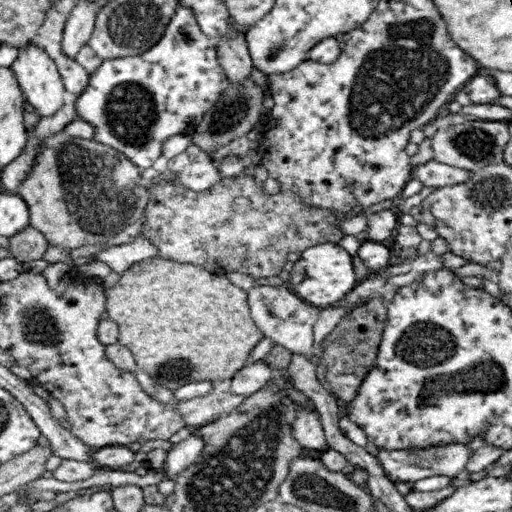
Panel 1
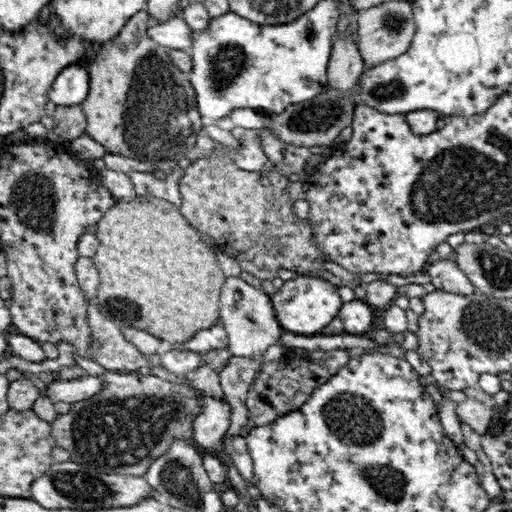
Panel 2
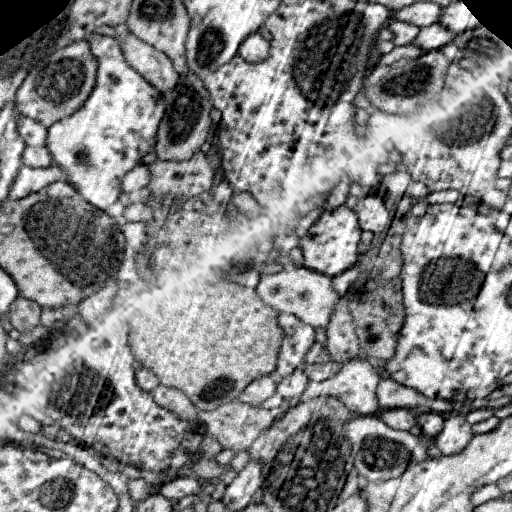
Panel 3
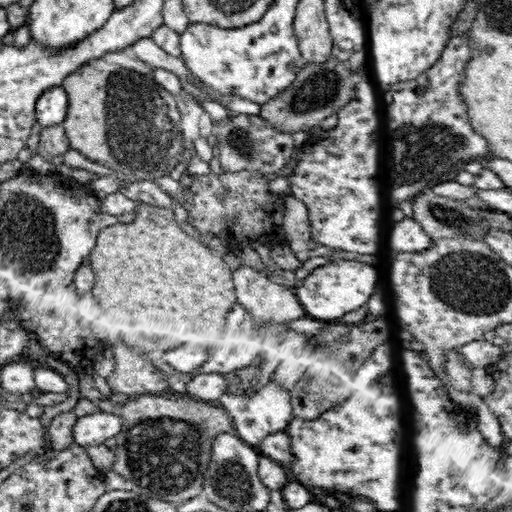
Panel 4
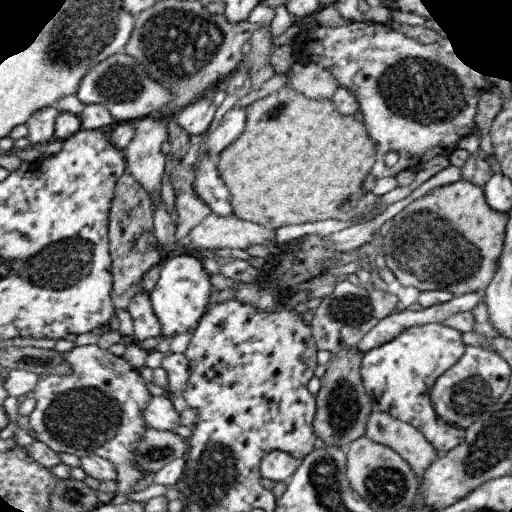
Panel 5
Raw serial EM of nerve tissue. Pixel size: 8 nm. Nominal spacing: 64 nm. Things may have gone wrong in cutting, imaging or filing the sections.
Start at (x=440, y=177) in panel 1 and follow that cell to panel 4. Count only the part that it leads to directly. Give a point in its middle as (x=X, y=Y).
(x=407, y=235)

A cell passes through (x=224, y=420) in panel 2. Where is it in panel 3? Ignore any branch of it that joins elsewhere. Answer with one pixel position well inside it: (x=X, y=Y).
(x=355, y=386)

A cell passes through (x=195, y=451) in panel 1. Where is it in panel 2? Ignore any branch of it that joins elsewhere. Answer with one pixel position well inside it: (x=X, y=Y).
(x=70, y=392)

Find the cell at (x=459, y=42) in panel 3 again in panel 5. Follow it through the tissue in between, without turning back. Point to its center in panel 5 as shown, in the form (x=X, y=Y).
(x=71, y=496)

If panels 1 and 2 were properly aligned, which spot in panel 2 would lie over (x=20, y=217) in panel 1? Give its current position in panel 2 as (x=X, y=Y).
(x=75, y=99)

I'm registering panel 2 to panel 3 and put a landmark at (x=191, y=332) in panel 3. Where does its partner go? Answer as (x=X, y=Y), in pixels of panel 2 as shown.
(x=150, y=253)

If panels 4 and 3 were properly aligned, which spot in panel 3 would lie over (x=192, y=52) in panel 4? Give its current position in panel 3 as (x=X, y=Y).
(x=69, y=151)

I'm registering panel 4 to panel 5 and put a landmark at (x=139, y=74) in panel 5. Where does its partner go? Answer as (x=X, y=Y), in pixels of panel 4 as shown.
(x=210, y=466)

